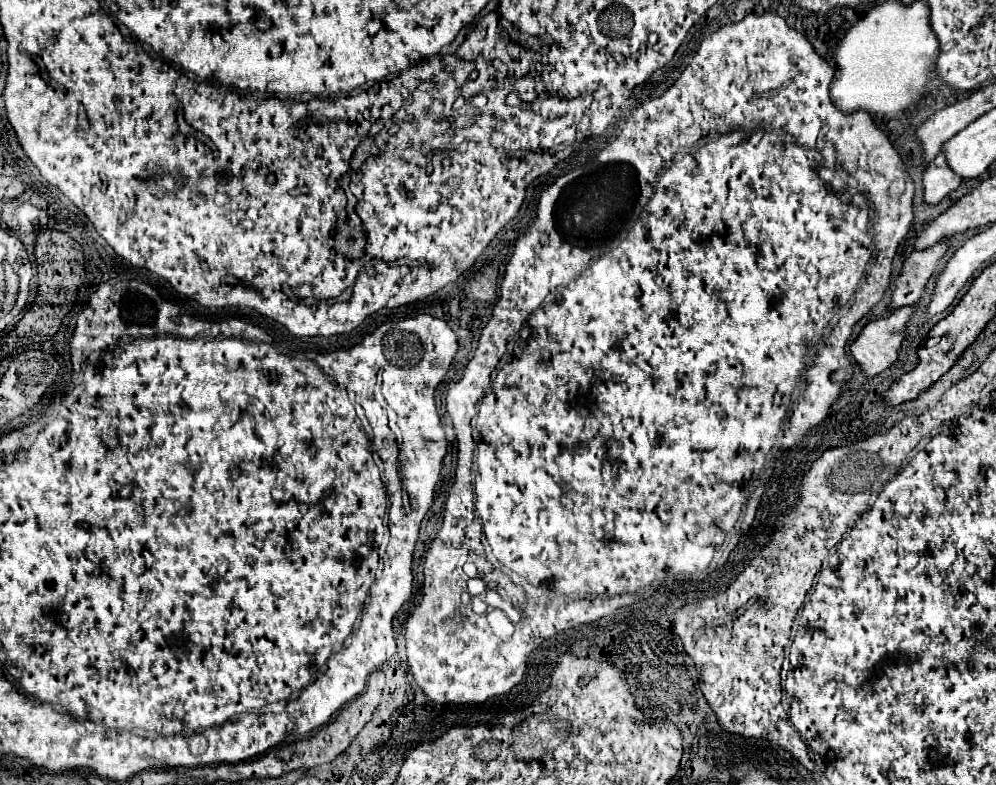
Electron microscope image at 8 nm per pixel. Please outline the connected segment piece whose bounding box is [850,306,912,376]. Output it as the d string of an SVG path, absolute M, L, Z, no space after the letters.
M912 306L894 310L886 318L868 322L858 338L850 344L850 356L866 376L876 376L898 358L904 340L904 326L912 316Z

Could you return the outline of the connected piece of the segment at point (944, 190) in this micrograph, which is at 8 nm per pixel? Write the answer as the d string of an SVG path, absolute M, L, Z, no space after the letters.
M938 154L922 172L922 186L924 186L924 202L926 204L938 204L944 196L948 196L952 190L960 186L960 178L946 166L946 158Z

